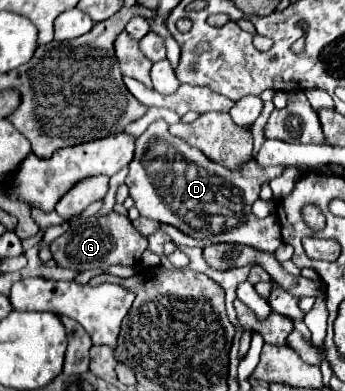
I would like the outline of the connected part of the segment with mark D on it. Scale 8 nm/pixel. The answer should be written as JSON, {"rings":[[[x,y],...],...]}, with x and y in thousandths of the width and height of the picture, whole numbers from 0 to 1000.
{"rings":[[[452,307],[394,358],[365,471],[406,552],[499,573],[545,604],[603,609],[620,624],[678,619],[794,650],[817,624],[812,578],[794,558],[748,563],[730,547],[730,522],[748,512],[754,476],[806,445],[817,445],[817,425],[754,430],[736,409],[696,435],[632,425],[591,394],[574,394],[568,379],[504,353],[475,307]]]}

